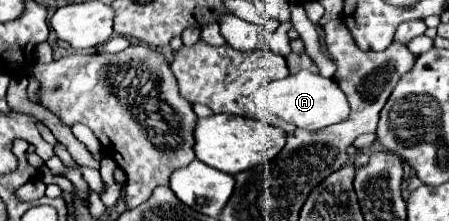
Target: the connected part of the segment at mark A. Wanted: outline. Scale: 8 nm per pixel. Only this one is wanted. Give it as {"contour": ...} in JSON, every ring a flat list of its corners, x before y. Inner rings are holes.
{"contour":[[299,71,295,75,289,75,289,77,283,77,283,79,273,79,261,87,257,87,253,93,251,93,251,106,252,106,252,118,247,119,259,119,263,123,267,123,269,120,270,111,275,113,277,117,285,119,287,123,293,123,295,127,299,129,305,129,305,131,319,131,323,127,329,127,333,123,339,123,343,119,347,119,349,115,349,103,347,103,347,97,345,93,335,85,333,79,325,79,321,75,313,75,309,71]]}

